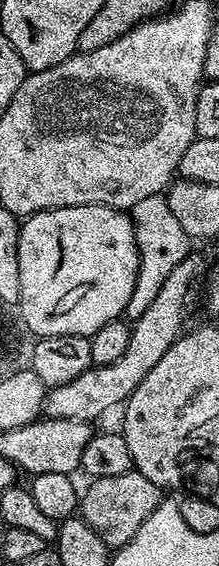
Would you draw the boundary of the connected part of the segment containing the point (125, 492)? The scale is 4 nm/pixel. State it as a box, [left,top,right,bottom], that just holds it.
[78,470,162,550]

